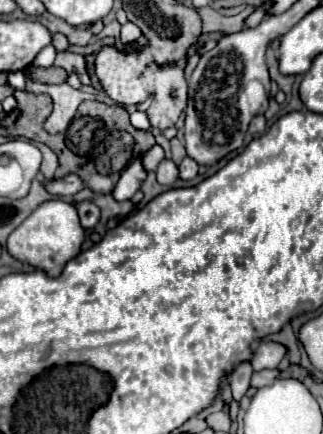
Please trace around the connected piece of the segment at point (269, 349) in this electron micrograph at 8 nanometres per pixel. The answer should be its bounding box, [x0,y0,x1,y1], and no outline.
[251,341,285,371]

